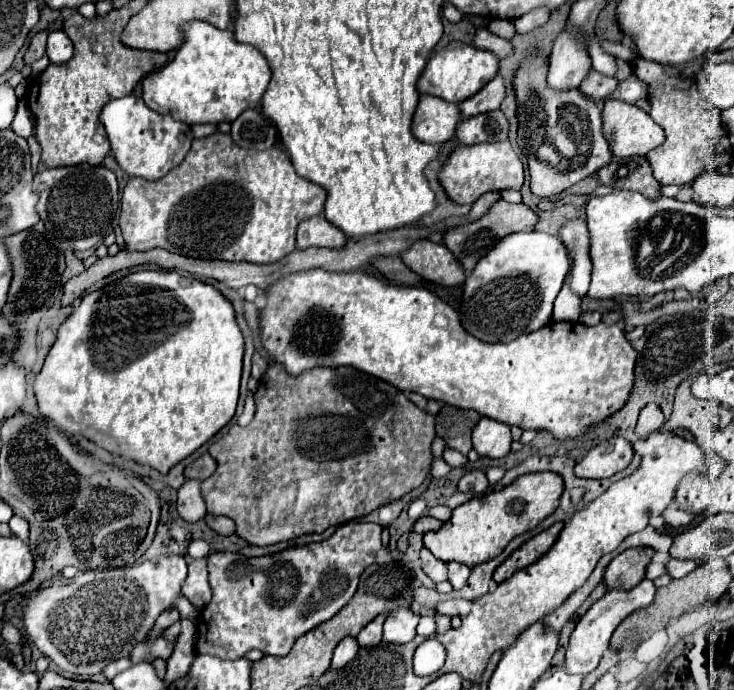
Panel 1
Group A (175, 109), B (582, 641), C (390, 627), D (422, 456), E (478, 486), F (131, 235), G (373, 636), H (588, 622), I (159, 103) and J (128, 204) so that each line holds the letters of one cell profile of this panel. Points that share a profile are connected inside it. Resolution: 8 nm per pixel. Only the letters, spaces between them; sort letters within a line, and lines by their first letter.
A I
B H
C
D
E
F J
G

